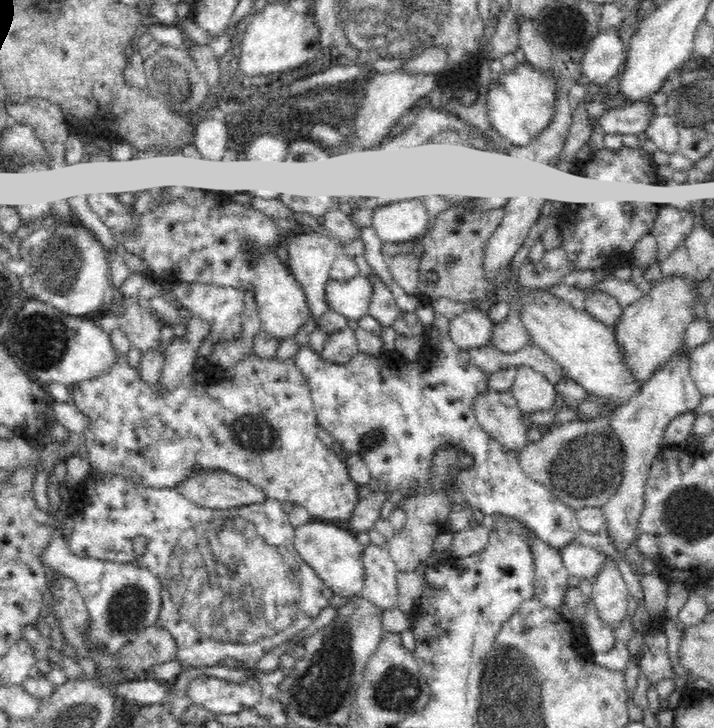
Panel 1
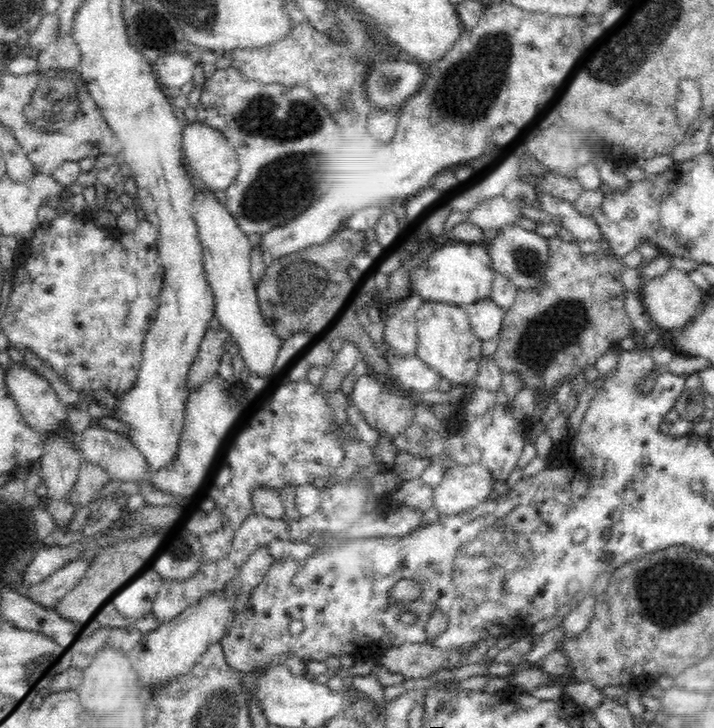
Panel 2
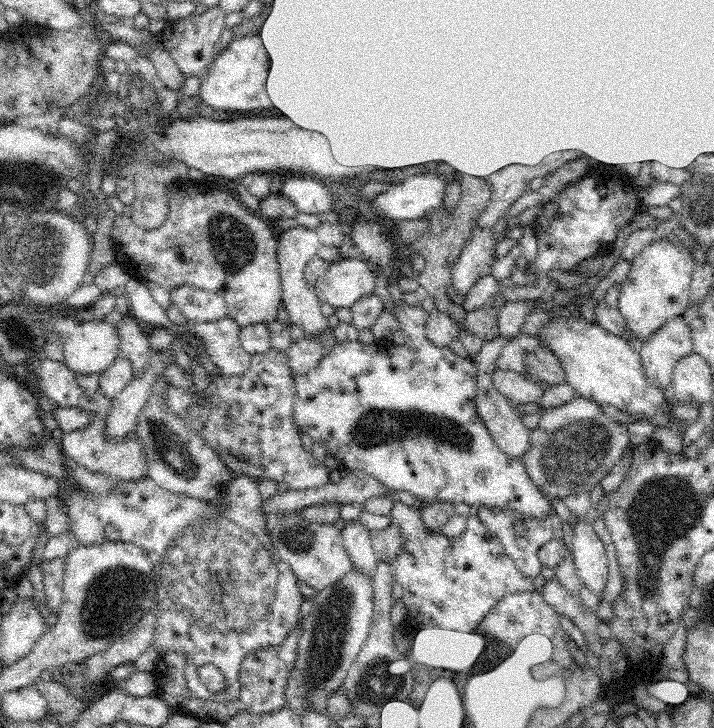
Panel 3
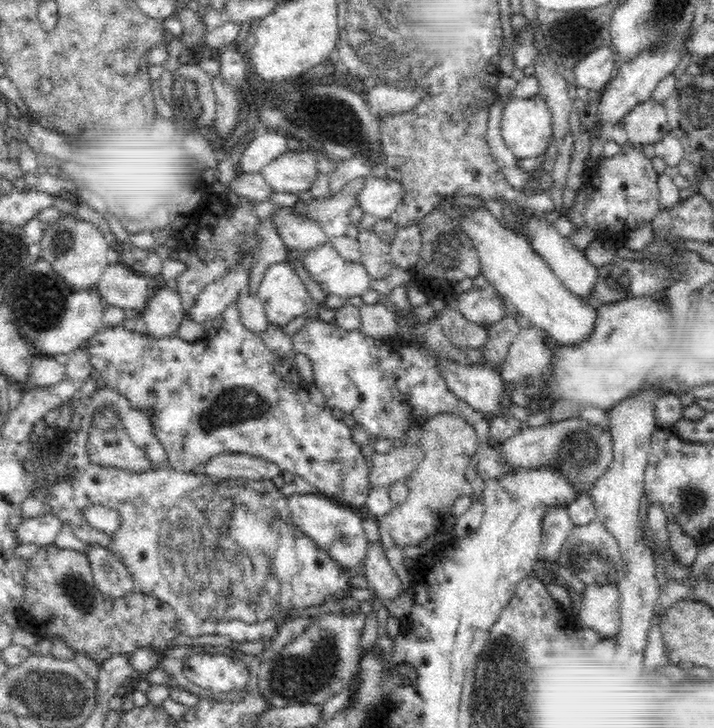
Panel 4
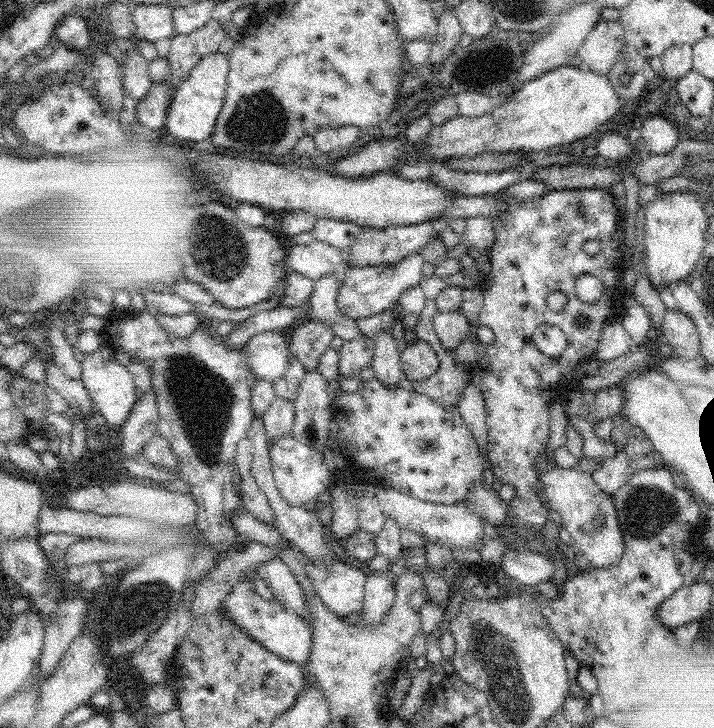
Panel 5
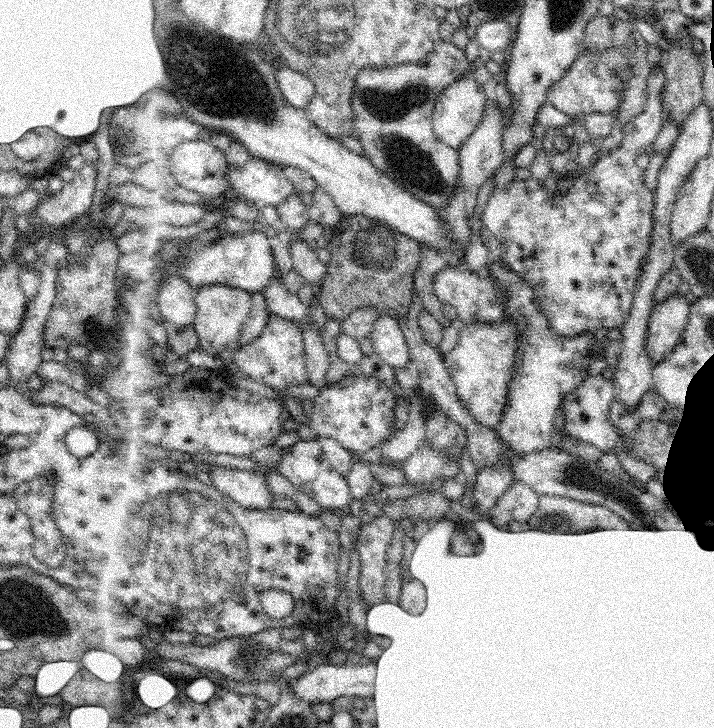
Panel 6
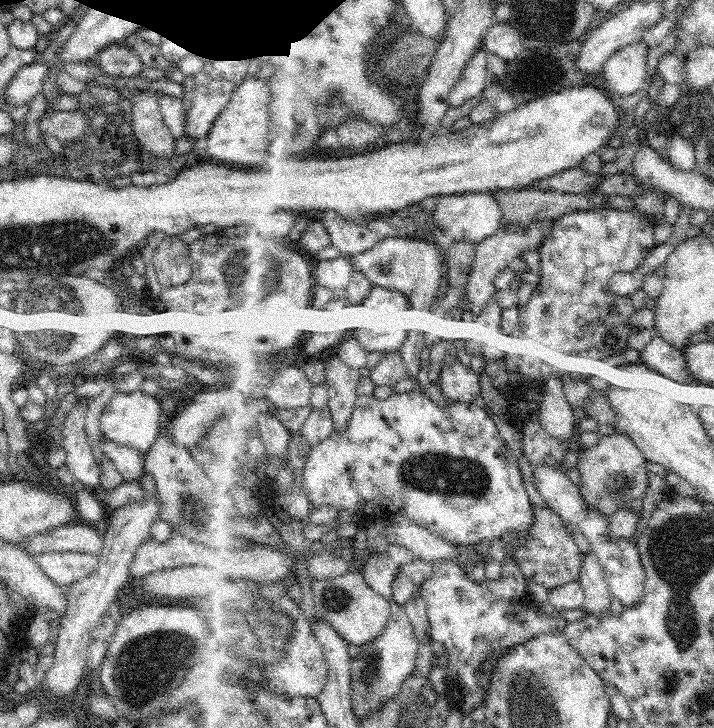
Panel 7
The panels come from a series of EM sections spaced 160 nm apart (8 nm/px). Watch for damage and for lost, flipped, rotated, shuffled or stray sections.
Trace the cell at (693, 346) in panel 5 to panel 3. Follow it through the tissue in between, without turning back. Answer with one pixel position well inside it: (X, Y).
(659, 355)

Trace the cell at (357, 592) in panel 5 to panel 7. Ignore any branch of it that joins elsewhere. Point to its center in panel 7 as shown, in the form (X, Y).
(348, 603)

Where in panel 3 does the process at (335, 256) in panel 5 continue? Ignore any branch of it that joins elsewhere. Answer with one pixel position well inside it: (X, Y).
(296, 246)

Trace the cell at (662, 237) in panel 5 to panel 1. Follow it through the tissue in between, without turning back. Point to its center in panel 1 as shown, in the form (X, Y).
(653, 330)

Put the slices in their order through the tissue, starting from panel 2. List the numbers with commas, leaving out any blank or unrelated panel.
2, 6, 4, 1, 3, 7, 5

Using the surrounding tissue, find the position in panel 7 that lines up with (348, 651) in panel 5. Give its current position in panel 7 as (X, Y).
(376, 686)

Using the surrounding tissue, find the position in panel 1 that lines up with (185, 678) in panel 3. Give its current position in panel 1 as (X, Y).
(202, 681)

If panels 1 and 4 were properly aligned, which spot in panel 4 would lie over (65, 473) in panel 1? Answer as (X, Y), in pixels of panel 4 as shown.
(63, 442)

